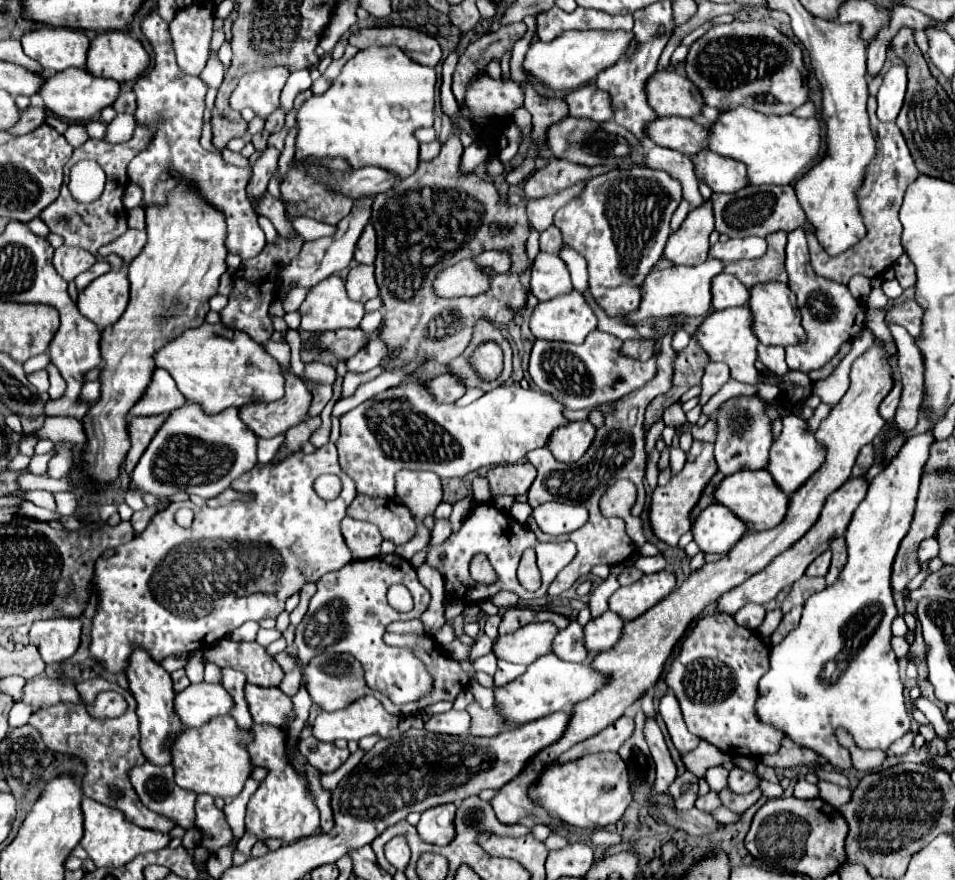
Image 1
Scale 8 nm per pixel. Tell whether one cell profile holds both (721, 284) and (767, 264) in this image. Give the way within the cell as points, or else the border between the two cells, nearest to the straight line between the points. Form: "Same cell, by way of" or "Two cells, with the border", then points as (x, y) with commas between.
Two cells, with the border (723, 272), (734, 274), (747, 288), (749, 288)

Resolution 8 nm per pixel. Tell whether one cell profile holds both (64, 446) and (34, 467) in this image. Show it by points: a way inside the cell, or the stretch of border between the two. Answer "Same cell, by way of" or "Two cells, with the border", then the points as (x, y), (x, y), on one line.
Two cells, with the border (47, 475), (48, 463), (50, 462), (51, 456), (53, 456), (53, 454), (55, 453), (55, 451), (53, 450)

